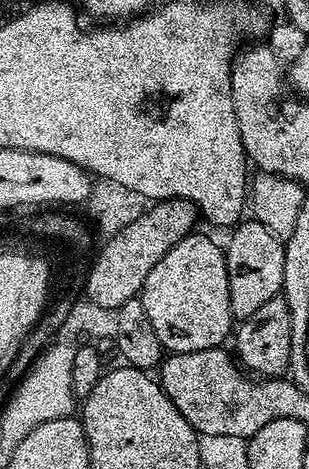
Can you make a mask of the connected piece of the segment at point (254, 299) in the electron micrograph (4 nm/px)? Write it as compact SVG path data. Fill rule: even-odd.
M255 219L241 220L231 233L232 238L224 249L226 275L230 287L230 311L233 318L243 319L254 315L254 311L259 311L265 303L270 303L270 299L281 296L284 287L286 245L281 238L274 236Z

